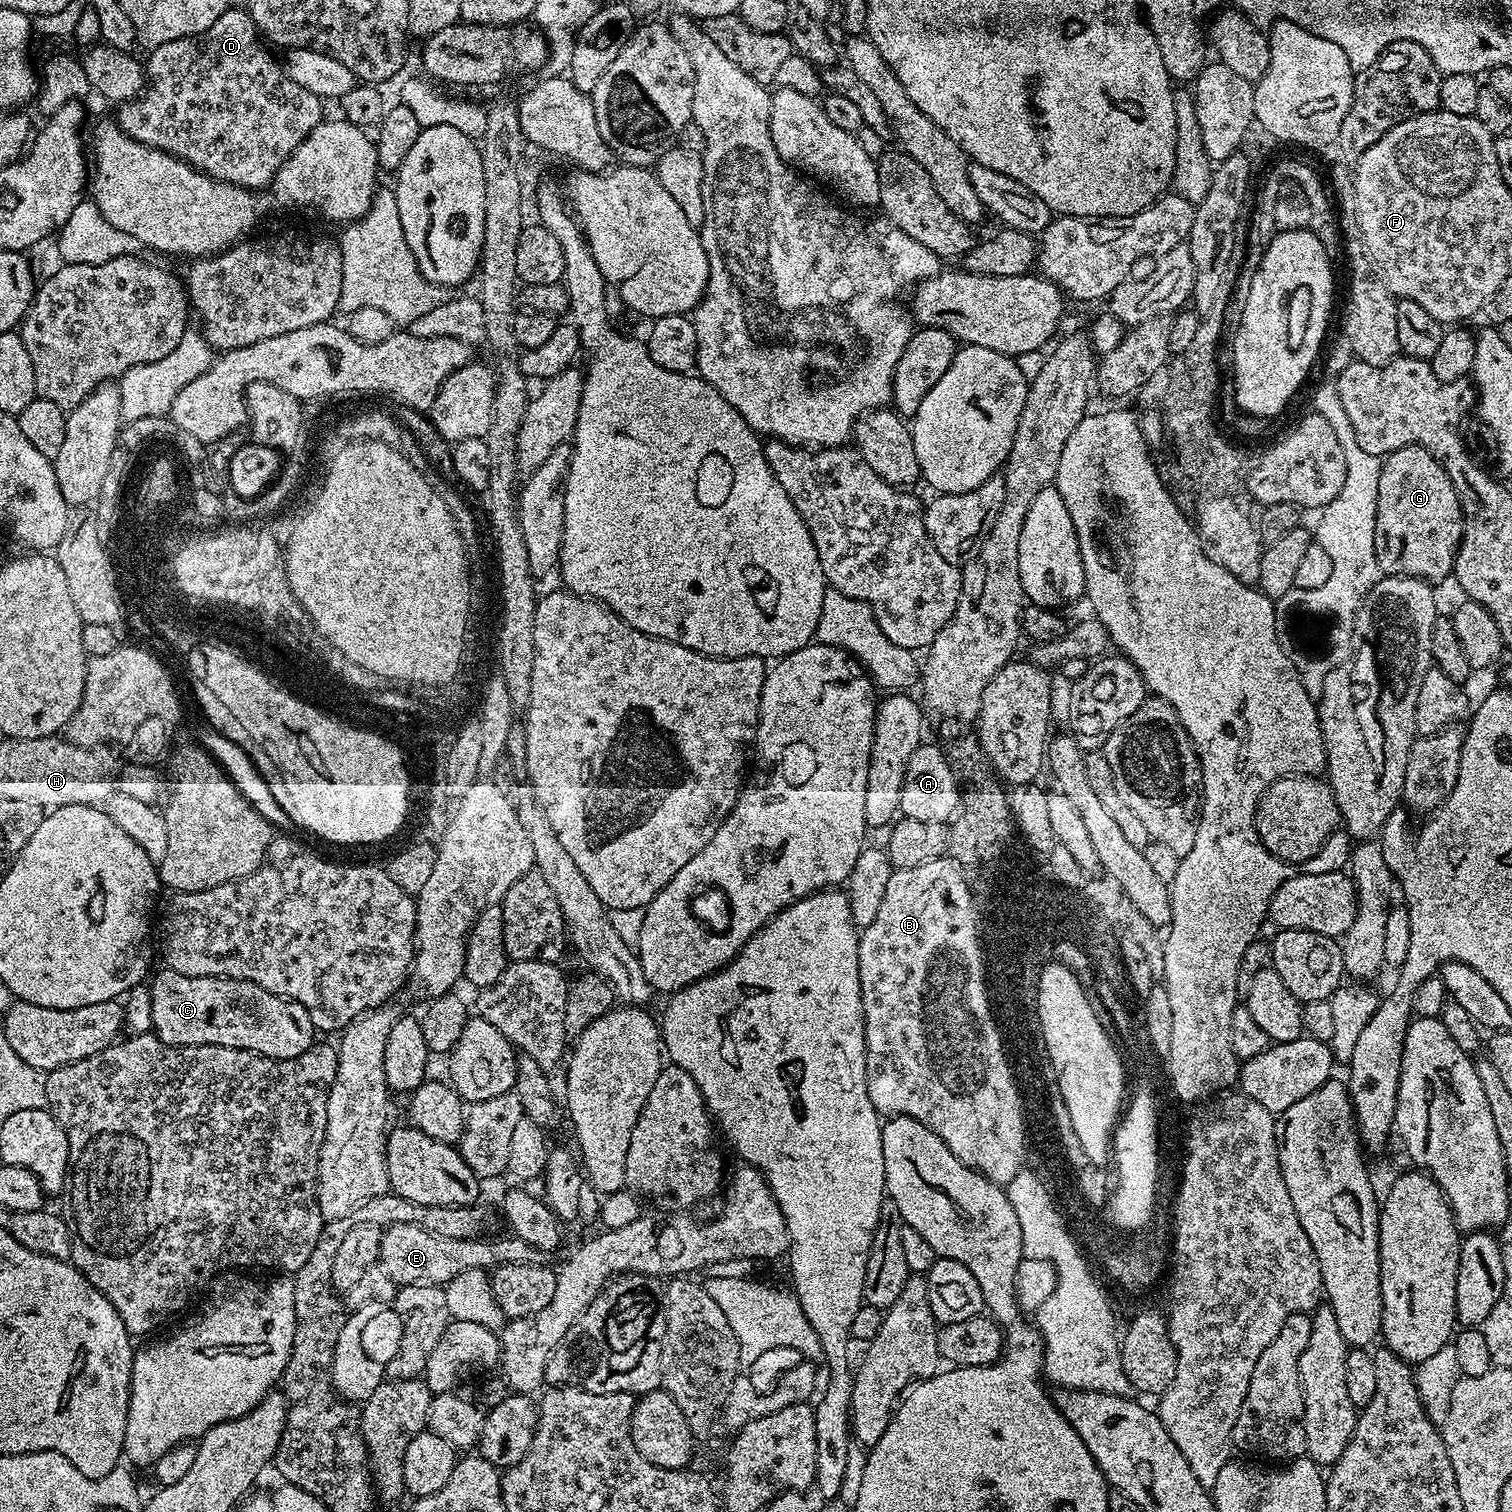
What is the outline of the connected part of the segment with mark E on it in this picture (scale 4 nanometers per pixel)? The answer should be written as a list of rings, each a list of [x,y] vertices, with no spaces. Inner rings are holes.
[[[392,1224],[383,1229],[380,1237],[378,1264],[397,1286],[405,1284],[446,1286],[454,1278],[458,1278],[458,1274],[462,1274],[468,1269],[492,1270],[502,1264],[547,1265],[549,1263],[550,1253],[546,1250],[534,1250],[534,1246],[530,1246],[530,1242],[522,1242],[522,1238],[511,1234],[504,1235],[492,1239],[459,1240],[458,1238],[442,1238],[438,1234],[422,1230],[418,1226]]]

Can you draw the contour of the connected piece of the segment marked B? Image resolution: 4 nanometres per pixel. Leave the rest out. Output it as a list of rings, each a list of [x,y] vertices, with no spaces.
[[[947,855],[940,856],[934,862],[922,862],[922,866],[914,866],[913,868],[897,868],[893,871],[890,883],[886,886],[886,898],[882,898],[882,906],[878,910],[877,917],[874,918],[874,922],[870,922],[870,926],[868,928],[865,928],[860,932],[858,970],[860,971],[860,989],[862,990],[862,1002],[864,1003],[864,1037],[866,1038],[866,1054],[868,1055],[866,1078],[868,1079],[870,1102],[874,1102],[874,1106],[876,1107],[877,1112],[880,1113],[881,1117],[891,1118],[894,1116],[910,1116],[918,1122],[922,1122],[931,1132],[938,1134],[938,1136],[942,1138],[942,1142],[946,1142],[946,1146],[950,1146],[950,1154],[954,1154],[954,1158],[958,1158],[968,1168],[973,1168],[975,1172],[980,1172],[986,1178],[990,1178],[995,1184],[1007,1186],[1011,1180],[1020,1173],[1017,1169],[1017,1165],[1020,1164],[1021,1152],[1023,1151],[1023,1134],[1027,1132],[1029,1125],[1026,1123],[1025,1103],[1022,1099],[1022,1093],[1016,1085],[1013,1065],[1010,1063],[1010,1056],[1006,1051],[1001,1025],[998,1023],[997,1017],[994,1015],[994,1004],[990,999],[988,982],[986,979],[986,965],[980,957],[980,949],[982,946],[978,946],[976,941],[976,923],[974,923],[972,912],[972,908],[976,905],[976,903],[977,901],[974,899],[972,885],[969,884],[964,869]]]

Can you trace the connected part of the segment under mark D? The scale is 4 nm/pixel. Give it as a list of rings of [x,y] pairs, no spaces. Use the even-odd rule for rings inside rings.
[[[230,6],[220,15],[218,22],[214,22],[214,26],[210,26],[210,30],[206,30],[197,36],[187,36],[184,40],[166,42],[162,46],[151,49],[147,53],[146,87],[144,91],[133,100],[123,101],[119,105],[120,117],[118,117],[118,123],[120,129],[130,138],[134,138],[151,148],[158,148],[163,152],[169,152],[171,156],[184,160],[192,165],[192,167],[205,172],[208,176],[213,176],[215,180],[225,180],[231,184],[237,184],[239,188],[247,188],[249,190],[264,188],[267,184],[269,187],[275,181],[276,171],[290,158],[292,151],[322,123],[326,113],[324,113],[323,106],[325,107],[325,105],[322,103],[321,97],[310,94],[310,90],[304,90],[298,82],[294,82],[288,77],[285,65],[281,61],[279,64],[268,53],[267,46],[269,47],[269,45],[263,39],[260,39],[261,41],[256,40],[256,36],[258,37],[258,29],[256,23],[252,21],[252,15],[243,7],[236,8],[236,6]]]

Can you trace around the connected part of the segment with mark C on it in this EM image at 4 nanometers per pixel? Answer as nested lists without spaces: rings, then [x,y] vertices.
[[[165,967],[150,980],[154,1002],[152,1032],[167,1044],[230,1046],[275,1060],[298,1058],[317,1039],[318,1030],[298,1002],[271,993],[254,982],[224,976],[187,977]]]

